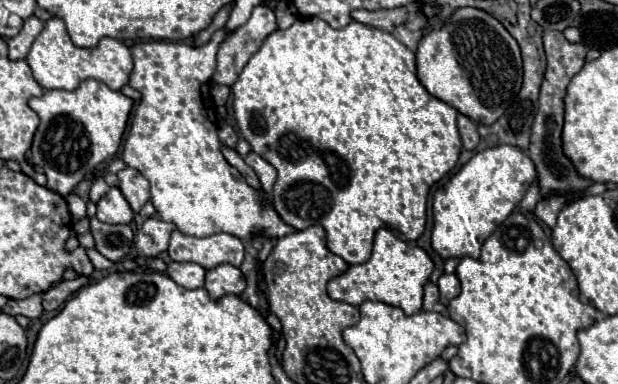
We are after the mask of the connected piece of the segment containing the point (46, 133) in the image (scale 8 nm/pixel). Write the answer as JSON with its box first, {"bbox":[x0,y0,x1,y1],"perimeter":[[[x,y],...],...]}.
{"bbox":[28,78,132,198],"perimeter":[[[94,78],[82,80],[76,90],[46,90],[42,96],[30,98],[28,104],[40,116],[40,124],[32,142],[32,162],[44,170],[48,178],[46,186],[64,198],[74,190],[74,186],[88,172],[92,172],[96,166],[110,160],[118,152],[124,128],[128,124],[128,116],[132,110],[132,100],[128,96],[124,96],[122,92],[110,90],[108,86],[104,86]]]}

